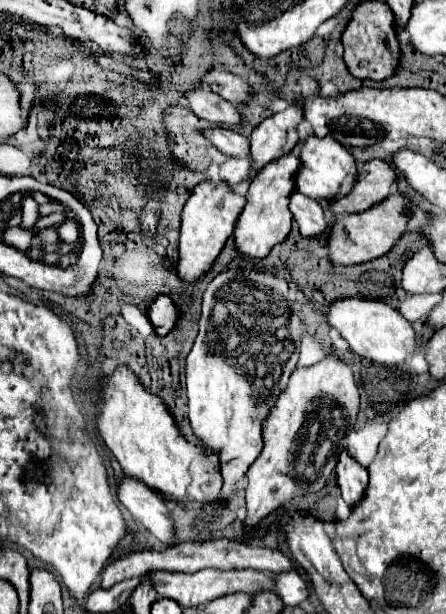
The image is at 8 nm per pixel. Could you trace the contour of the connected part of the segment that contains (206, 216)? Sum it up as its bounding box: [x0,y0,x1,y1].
[177,180,245,282]

